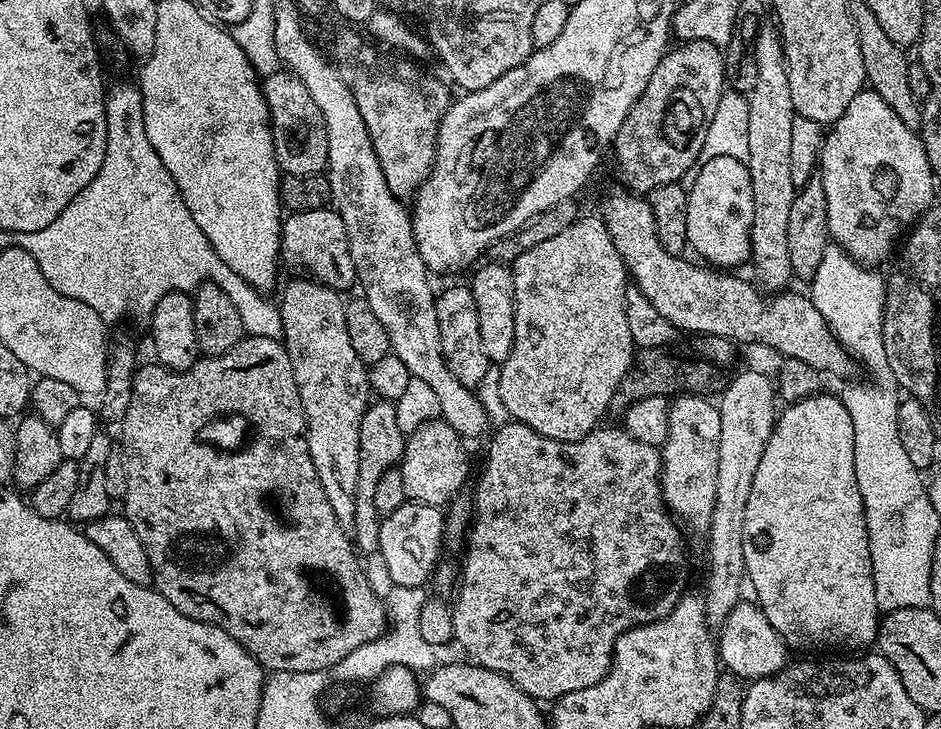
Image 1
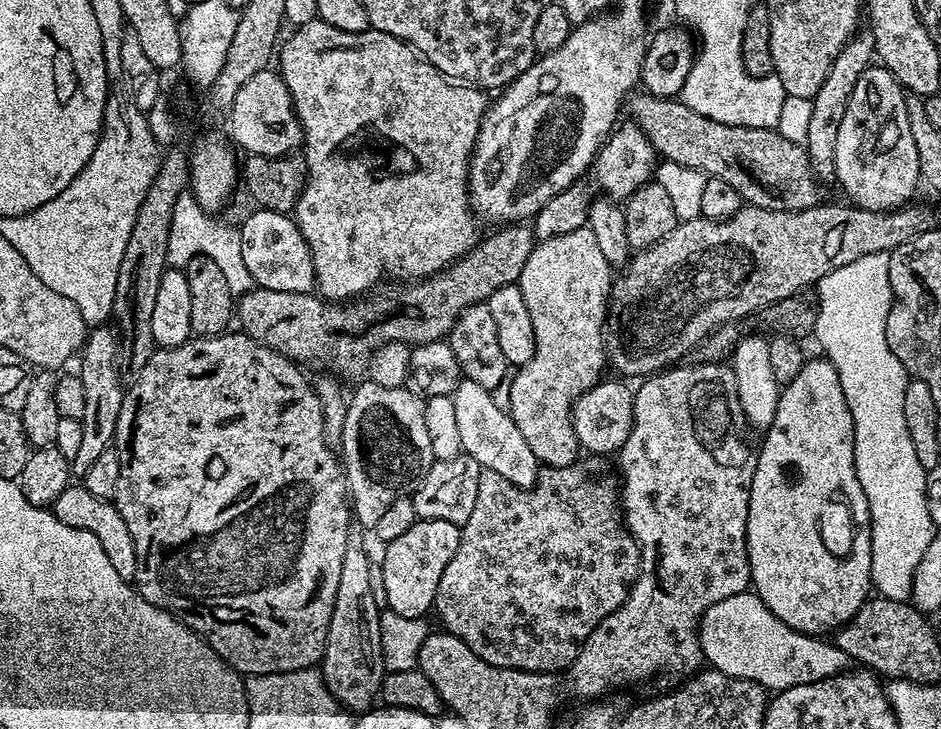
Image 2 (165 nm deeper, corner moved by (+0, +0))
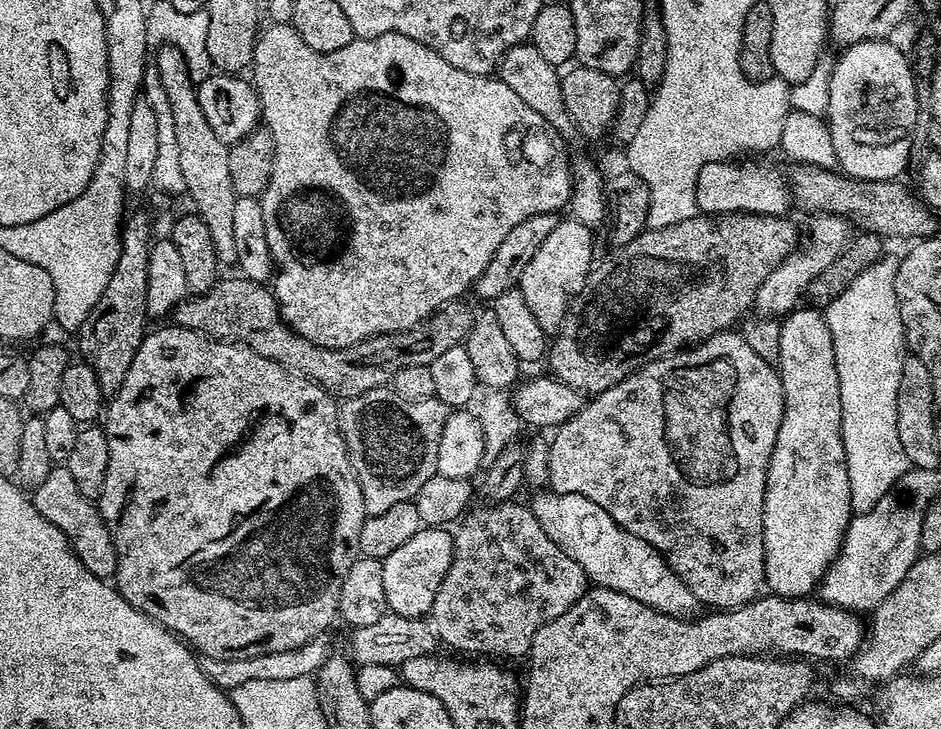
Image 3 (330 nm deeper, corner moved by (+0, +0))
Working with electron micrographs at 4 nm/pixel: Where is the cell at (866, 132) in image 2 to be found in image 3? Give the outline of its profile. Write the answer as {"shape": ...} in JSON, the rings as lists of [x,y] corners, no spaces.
{"shape":[[[891,39],[886,40],[867,40],[866,42],[858,42],[854,46],[843,49],[839,53],[840,57],[836,60],[836,65],[832,68],[832,77],[828,80],[828,112],[826,111],[826,119],[828,121],[828,129],[832,135],[834,142],[834,154],[836,155],[836,163],[839,171],[846,176],[853,176],[855,180],[896,180],[899,172],[908,164],[908,155],[912,152],[912,140],[908,135],[916,128],[916,115],[919,114],[920,108],[922,112],[921,101],[916,99],[916,73],[914,64],[911,59],[904,57],[904,52],[898,45],[892,44]]]}

